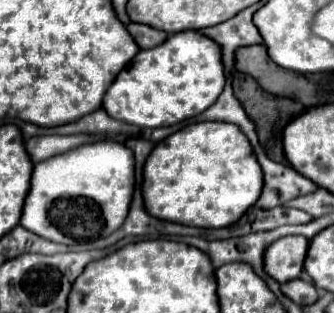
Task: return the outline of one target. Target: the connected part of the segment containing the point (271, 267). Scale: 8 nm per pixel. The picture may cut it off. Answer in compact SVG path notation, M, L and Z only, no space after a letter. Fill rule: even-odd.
M287 236L271 242L265 250L265 270L277 282L293 280L303 270L303 260L307 254L309 240L299 236Z

